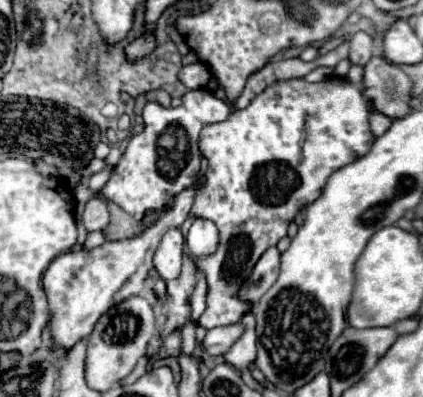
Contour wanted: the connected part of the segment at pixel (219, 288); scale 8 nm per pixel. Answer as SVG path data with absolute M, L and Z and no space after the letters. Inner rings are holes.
M328 77L320 83L308 83L304 79L274 81L246 109L234 109L226 121L206 125L200 131L198 149L206 157L208 169L204 171L204 185L198 189L192 205L196 217L204 217L216 223L220 231L218 249L196 261L196 269L206 277L206 309L198 319L204 329L240 323L240 319L252 311L248 301L240 301L238 291L252 265L262 253L276 245L288 231L288 223L296 217L296 211L318 199L328 177L340 167L364 157L376 139L368 125L368 103L360 93L360 85L346 81L344 77Z

